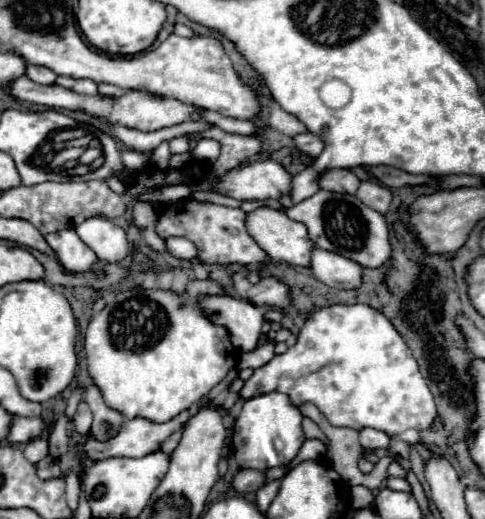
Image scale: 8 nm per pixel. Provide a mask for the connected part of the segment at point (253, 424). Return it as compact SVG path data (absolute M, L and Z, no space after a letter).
M267 393L247 399L235 421L233 433L233 457L237 459L239 467L267 471L271 467L291 463L305 441L301 421L301 411L291 403L285 393Z

